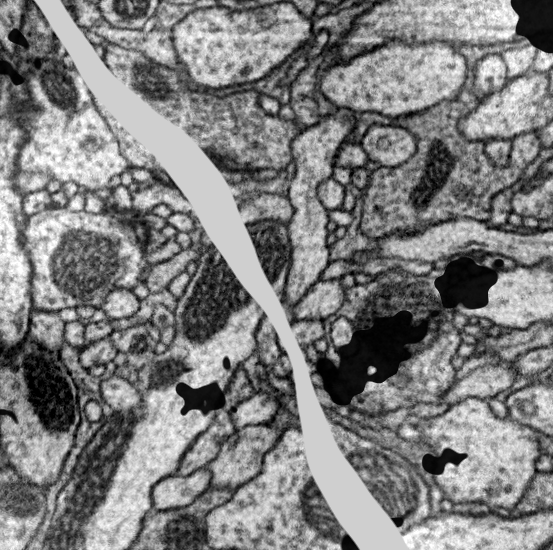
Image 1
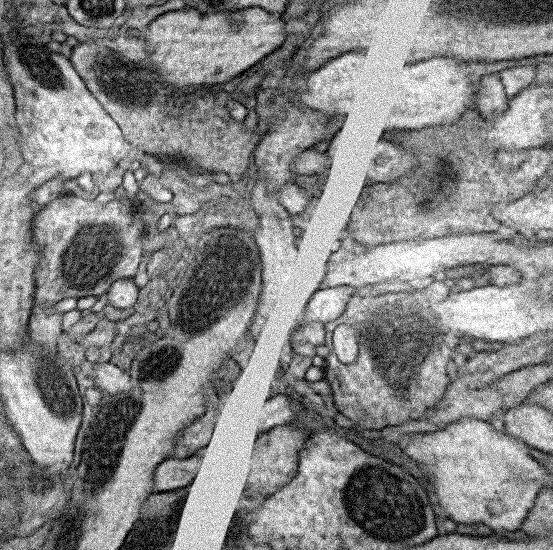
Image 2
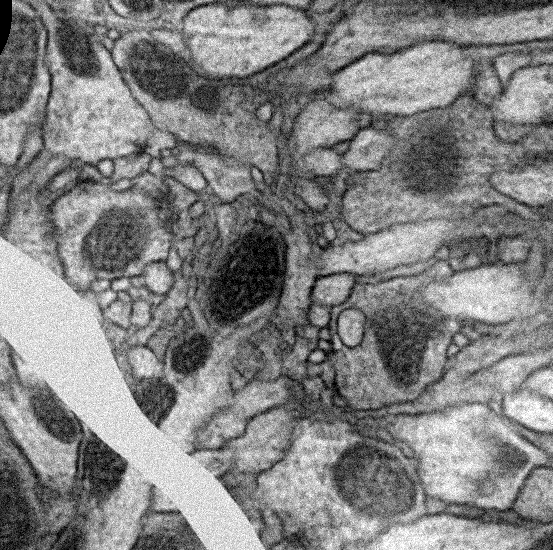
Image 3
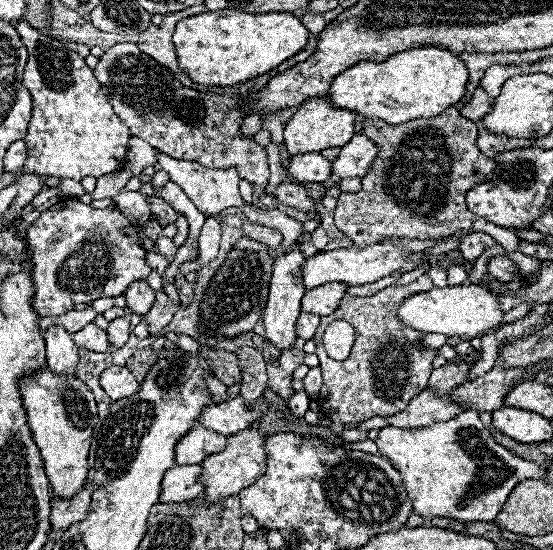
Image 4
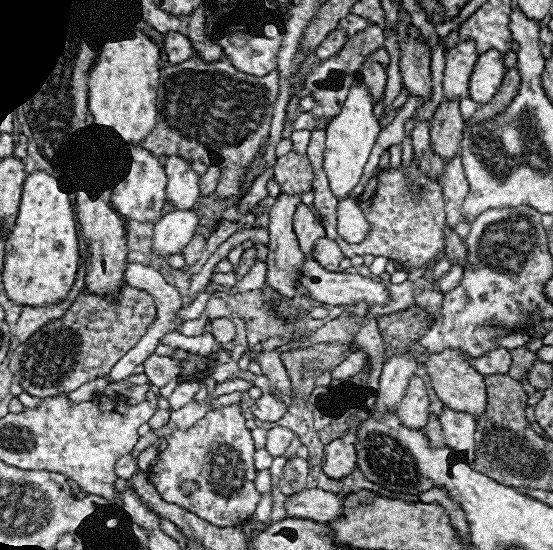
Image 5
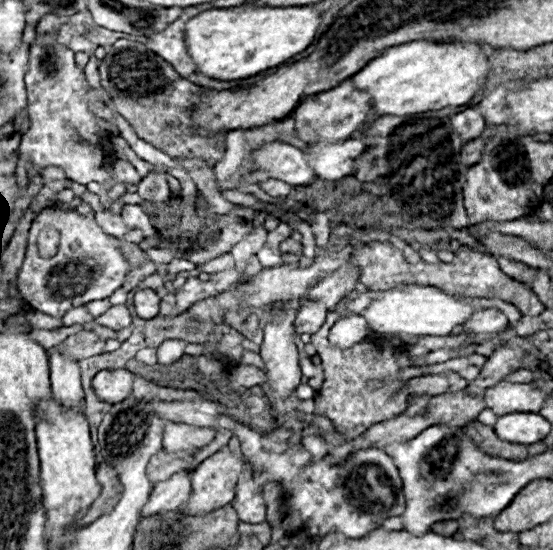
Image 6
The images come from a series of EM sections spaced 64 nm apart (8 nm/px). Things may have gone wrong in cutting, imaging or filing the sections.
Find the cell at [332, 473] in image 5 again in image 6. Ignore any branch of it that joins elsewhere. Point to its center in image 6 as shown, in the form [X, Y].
[114, 386]

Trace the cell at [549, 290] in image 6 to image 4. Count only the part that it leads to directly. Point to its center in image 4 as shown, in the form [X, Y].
[417, 188]

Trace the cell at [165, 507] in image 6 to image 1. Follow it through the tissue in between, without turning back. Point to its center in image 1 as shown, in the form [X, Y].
[172, 493]

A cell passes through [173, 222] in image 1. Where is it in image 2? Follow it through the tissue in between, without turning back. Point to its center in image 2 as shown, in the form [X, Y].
[185, 205]

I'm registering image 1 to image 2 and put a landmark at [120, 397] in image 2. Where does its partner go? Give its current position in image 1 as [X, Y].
[120, 411]

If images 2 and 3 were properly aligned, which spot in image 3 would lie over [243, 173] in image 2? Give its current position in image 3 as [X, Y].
[274, 170]

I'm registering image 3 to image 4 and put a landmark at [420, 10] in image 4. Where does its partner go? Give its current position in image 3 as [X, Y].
[428, 2]

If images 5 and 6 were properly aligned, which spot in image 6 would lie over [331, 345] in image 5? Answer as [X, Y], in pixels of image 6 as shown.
[223, 346]

